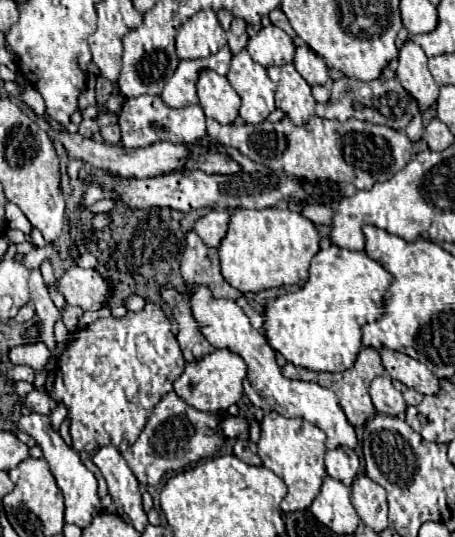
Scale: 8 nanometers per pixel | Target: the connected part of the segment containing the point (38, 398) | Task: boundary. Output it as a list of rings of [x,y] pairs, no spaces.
[[[34,389],[32,393],[26,395],[24,405],[30,407],[32,411],[40,413],[40,415],[50,415],[58,407],[58,403],[52,401],[52,397],[48,397],[46,391],[38,391],[38,389]]]

